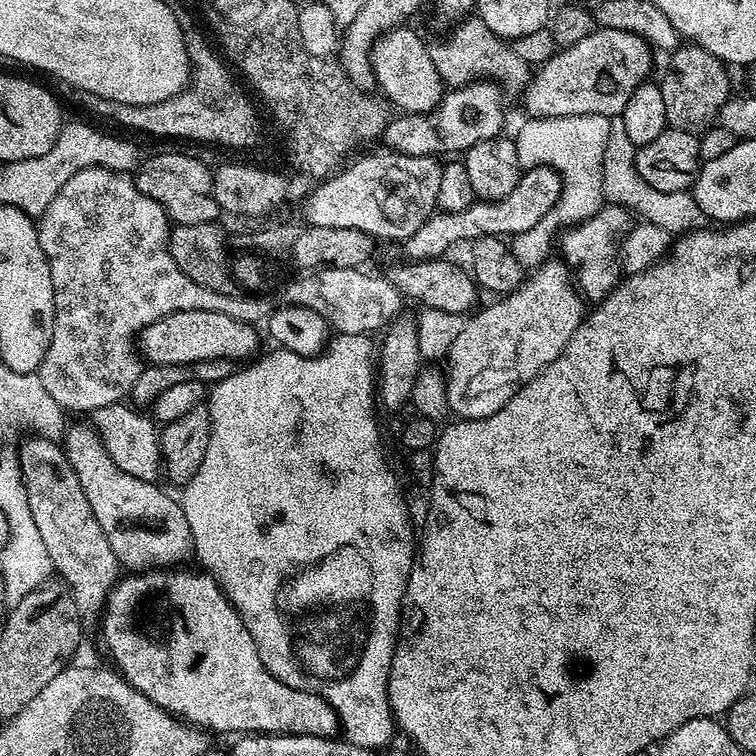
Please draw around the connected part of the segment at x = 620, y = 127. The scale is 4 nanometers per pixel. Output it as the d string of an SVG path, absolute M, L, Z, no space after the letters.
M623 115L609 117L610 134L603 151L603 194L608 204L616 204L636 213L645 223L662 226L669 234L682 234L693 229L700 219L696 197L691 191L660 191L650 186L636 168L637 145L626 133Z

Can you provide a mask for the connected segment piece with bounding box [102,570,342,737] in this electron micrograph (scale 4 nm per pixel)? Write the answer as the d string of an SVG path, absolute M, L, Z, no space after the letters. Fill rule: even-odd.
M140 570L135 574L128 574L123 577L117 583L116 587L112 589L108 594L108 599L102 609L102 621L104 620L104 644L108 647L108 652L112 655L111 663L114 665L115 671L123 677L131 688L141 692L146 699L150 702L154 702L164 712L170 712L173 716L179 718L183 723L191 724L201 730L211 730L216 732L236 732L232 734L283 734L286 736L330 736L335 737L337 733L341 731L342 725L338 717L336 717L336 711L331 708L327 702L327 699L322 696L317 696L315 692L305 692L303 688L291 688L286 686L282 682L278 682L278 678L274 678L270 674L270 670L266 670L266 666L262 666L262 658L258 658L258 646L254 646L254 638L250 638L250 630L246 630L246 626L242 622L242 618L238 614L238 610L228 601L228 595L221 588L214 577L208 575L203 570L195 570L196 572L180 572L184 570Z

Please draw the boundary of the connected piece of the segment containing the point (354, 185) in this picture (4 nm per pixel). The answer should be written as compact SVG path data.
M379 151L361 160L353 159L343 170L317 183L313 187L316 189L304 200L303 223L313 228L330 226L362 230L379 241L403 242L412 237L437 211L438 181L442 178L441 161L435 156Z

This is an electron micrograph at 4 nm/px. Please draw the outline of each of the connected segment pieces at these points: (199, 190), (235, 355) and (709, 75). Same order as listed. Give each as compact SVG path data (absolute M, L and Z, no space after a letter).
M160 152L141 163L134 179L146 198L154 198L164 208L169 221L177 224L210 224L221 219L222 213L212 193L211 167L207 168L196 156L184 152Z
M182 310L146 326L138 337L138 348L149 365L194 366L210 358L239 362L247 356L257 355L255 352L260 348L260 336L256 330L245 320L230 318L230 314L218 314L214 310Z
M681 46L675 49L667 60L668 73L665 74L664 80L659 81L659 85L662 98L666 101L668 127L703 133L717 123L721 106L730 98L729 69L723 60L707 52L705 48L695 46Z

